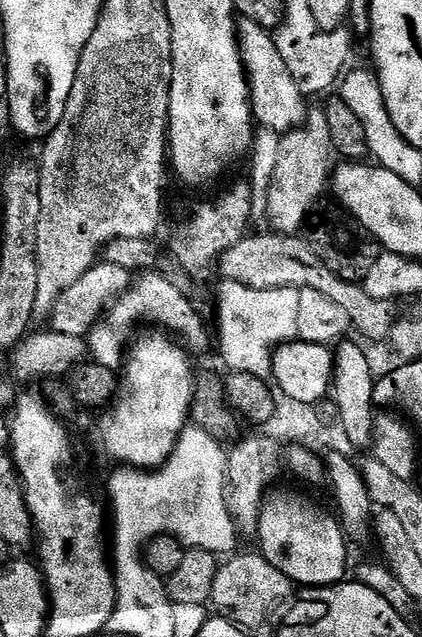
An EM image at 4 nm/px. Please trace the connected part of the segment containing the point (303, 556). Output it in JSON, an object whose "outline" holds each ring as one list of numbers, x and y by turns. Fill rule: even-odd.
{"outline":[[275,491,265,498,260,514,259,554,299,586,315,589,345,582,350,543,339,518,331,510,319,511,296,491]]}

